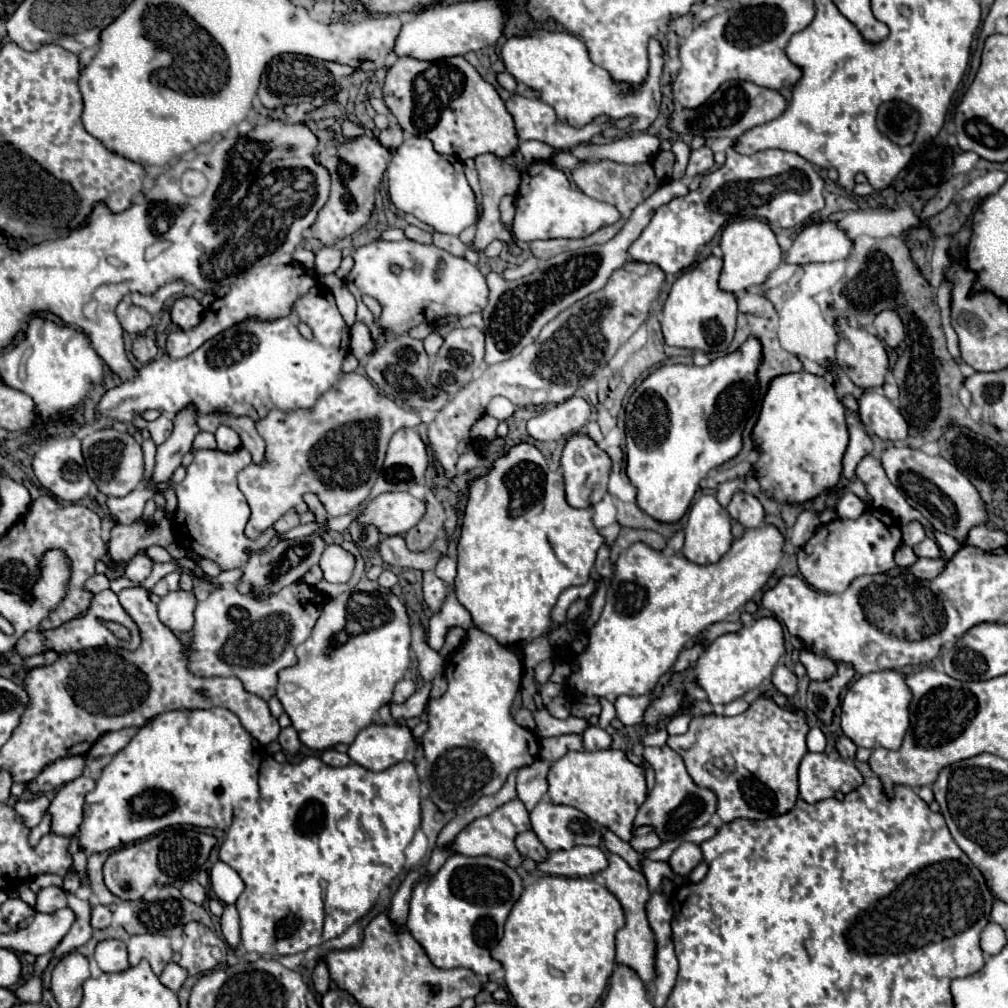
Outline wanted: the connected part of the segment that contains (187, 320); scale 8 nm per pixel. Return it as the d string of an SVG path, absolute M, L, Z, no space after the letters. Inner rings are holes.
M193 296L177 298L173 308L171 308L173 324L183 328L183 330L189 330L189 328L197 326L201 322L201 314L203 314L203 306Z

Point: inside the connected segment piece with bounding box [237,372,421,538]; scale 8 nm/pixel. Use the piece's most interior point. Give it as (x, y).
(335, 450)

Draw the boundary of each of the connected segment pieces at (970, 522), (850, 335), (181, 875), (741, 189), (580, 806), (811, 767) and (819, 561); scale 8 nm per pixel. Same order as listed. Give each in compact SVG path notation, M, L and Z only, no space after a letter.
M893 446L883 452L881 464L893 486L931 522L937 532L945 532L953 536L961 546L965 546L973 526L987 526L989 514L985 510L983 498L979 496L979 490L945 458L929 456L907 446Z
M847 318L835 320L837 330L837 364L863 390L883 386L889 368L883 342L865 328L853 328Z
M165 828L157 836L115 850L103 864L105 884L123 900L139 900L151 884L177 884L193 880L213 846L215 836L197 832L193 828Z
M771 148L741 156L729 150L725 164L709 176L705 174L695 192L679 196L655 212L649 226L635 244L631 244L629 258L631 262L655 264L665 274L677 274L695 262L699 248L703 248L723 224L759 218L779 222L781 228L801 226L813 212L823 208L823 186L825 182L815 166L795 152Z
M599 750L599 752L567 752L563 758L555 760L547 772L549 798L555 804L567 804L601 826L613 830L621 840L631 840L633 836L633 820L647 798L645 786L645 770L631 764L621 750Z
M807 752L799 766L799 796L807 804L817 804L835 792L851 792L863 784L861 772L843 758Z
M869 508L859 520L833 520L823 524L797 552L797 562L807 584L821 592L843 592L857 576L863 574L881 574L897 568L893 556L895 550L903 544L899 522Z

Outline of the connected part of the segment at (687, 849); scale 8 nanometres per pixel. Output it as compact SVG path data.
M683 842L669 858L669 864L675 874L679 876L689 876L689 872L703 860L699 844L693 842Z

